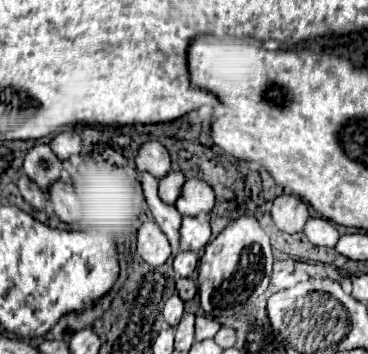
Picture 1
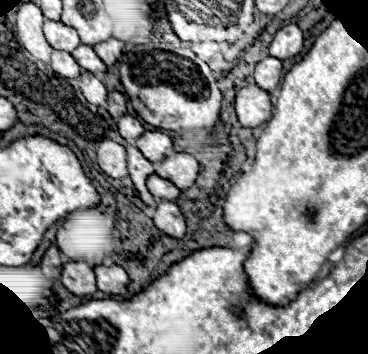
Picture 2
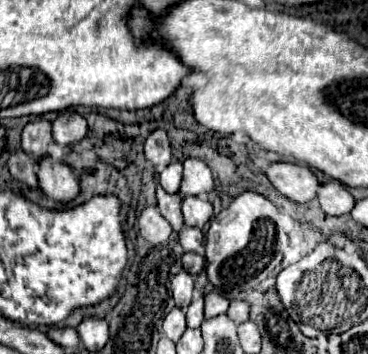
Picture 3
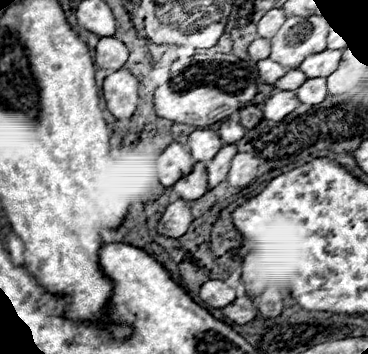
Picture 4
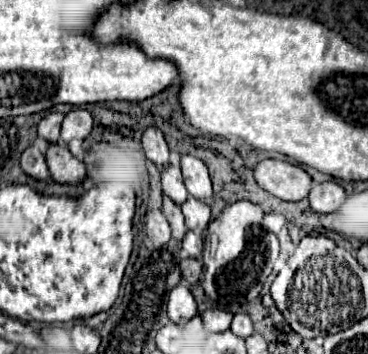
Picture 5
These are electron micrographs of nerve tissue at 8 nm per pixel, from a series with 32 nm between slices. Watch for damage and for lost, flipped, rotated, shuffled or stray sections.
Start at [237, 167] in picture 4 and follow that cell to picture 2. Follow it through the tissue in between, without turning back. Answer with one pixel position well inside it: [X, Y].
[111, 156]

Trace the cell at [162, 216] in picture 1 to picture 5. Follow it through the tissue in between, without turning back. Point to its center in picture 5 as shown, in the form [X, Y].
[174, 216]

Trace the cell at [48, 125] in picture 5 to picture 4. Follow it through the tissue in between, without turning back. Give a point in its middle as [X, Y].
[241, 309]

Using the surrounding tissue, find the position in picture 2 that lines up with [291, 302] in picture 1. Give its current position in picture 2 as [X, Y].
[202, 23]

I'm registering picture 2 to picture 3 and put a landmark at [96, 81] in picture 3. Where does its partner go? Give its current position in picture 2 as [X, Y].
[162, 307]

